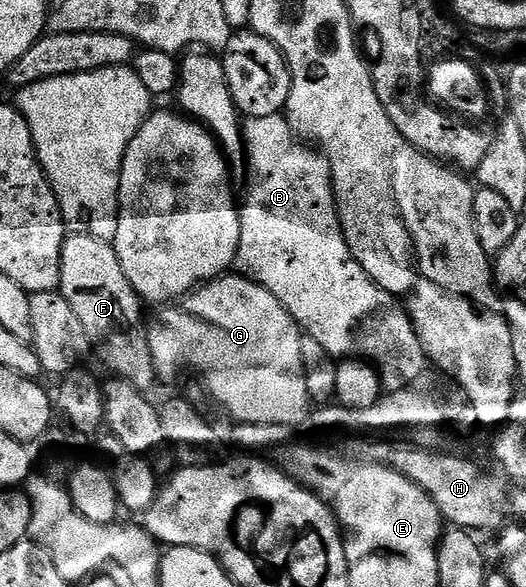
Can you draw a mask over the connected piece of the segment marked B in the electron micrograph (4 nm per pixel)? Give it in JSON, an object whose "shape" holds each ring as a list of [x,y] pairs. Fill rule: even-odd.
{"shape":[[[283,114],[269,118],[248,119],[243,124],[243,144],[245,147],[245,169],[247,168],[247,201],[242,201],[239,210],[241,242],[237,246],[234,271],[238,275],[244,276],[246,280],[257,282],[257,286],[265,286],[265,290],[269,290],[269,294],[273,294],[273,298],[277,298],[277,302],[281,302],[281,306],[285,306],[285,310],[300,329],[306,335],[317,338],[317,342],[321,342],[321,346],[325,346],[325,350],[330,356],[333,358],[362,358],[374,364],[379,369],[379,375],[387,392],[407,388],[414,379],[428,371],[427,355],[417,338],[411,315],[403,307],[399,297],[389,294],[384,288],[377,286],[377,282],[373,282],[373,278],[369,278],[369,274],[365,274],[361,262],[357,262],[357,258],[353,258],[351,248],[345,242],[345,234],[339,221],[339,207],[335,205],[335,183],[331,181],[331,163],[328,162],[327,157],[318,147],[300,139],[294,128],[291,127],[287,116]]]}

